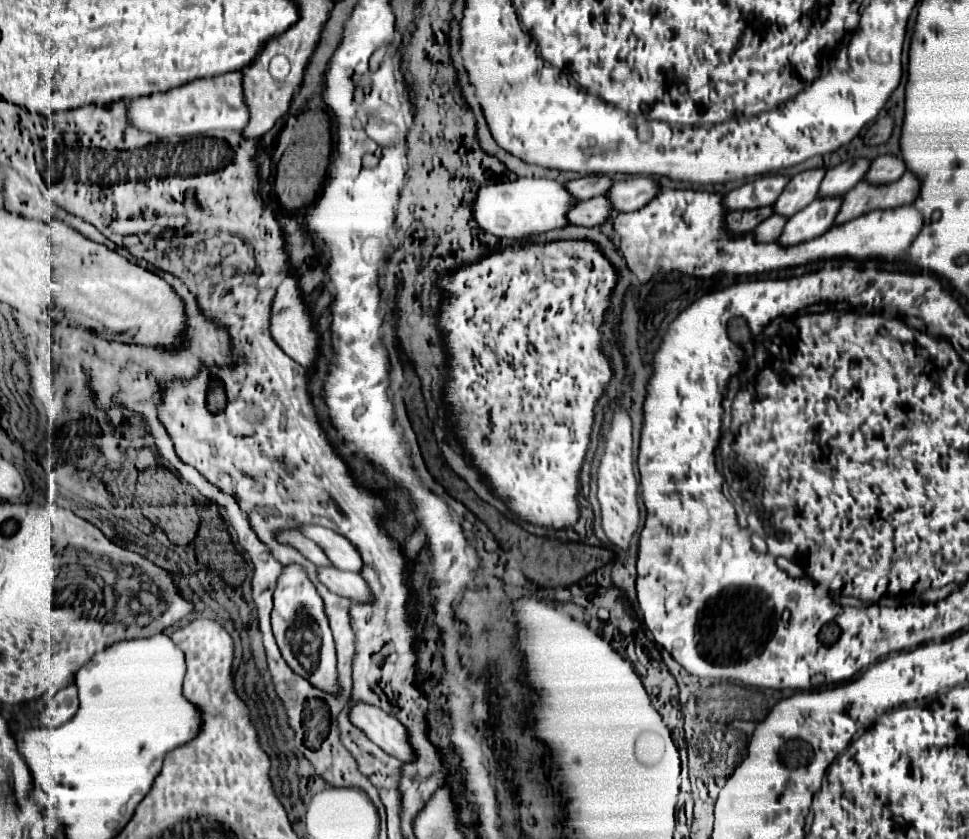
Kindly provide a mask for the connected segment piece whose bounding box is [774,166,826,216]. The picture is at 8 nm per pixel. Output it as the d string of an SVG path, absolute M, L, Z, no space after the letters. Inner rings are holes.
M824 166L810 168L810 170L804 170L800 174L796 174L786 184L786 188L780 194L780 198L776 200L774 210L780 212L780 214L786 214L786 216L792 216L798 210L806 208L818 196L820 182L822 182L824 174L826 174L826 168Z

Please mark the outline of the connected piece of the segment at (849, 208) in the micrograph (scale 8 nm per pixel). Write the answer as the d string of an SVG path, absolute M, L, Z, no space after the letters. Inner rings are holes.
M910 170L904 172L904 176L890 184L870 184L866 180L860 180L850 192L844 194L842 210L838 212L836 224L848 222L852 218L858 218L864 212L878 210L878 208L898 208L912 204L920 194L920 180Z

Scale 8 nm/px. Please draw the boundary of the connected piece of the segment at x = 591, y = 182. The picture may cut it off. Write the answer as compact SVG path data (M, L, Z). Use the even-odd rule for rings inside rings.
M590 174L590 176L584 176L584 178L578 178L578 180L570 180L566 184L566 188L578 198L578 200L590 200L590 198L596 198L596 196L606 196L610 192L610 186L614 184L614 180L610 180L610 176L602 174Z

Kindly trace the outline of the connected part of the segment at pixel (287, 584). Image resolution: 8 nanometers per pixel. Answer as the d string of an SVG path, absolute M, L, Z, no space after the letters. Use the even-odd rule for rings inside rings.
M286 564L276 582L274 592L274 610L272 610L272 630L282 652L282 658L288 666L304 676L314 686L338 694L336 682L336 652L332 630L328 626L328 616L324 612L324 600L316 592L316 586L310 582L308 572L300 564Z

